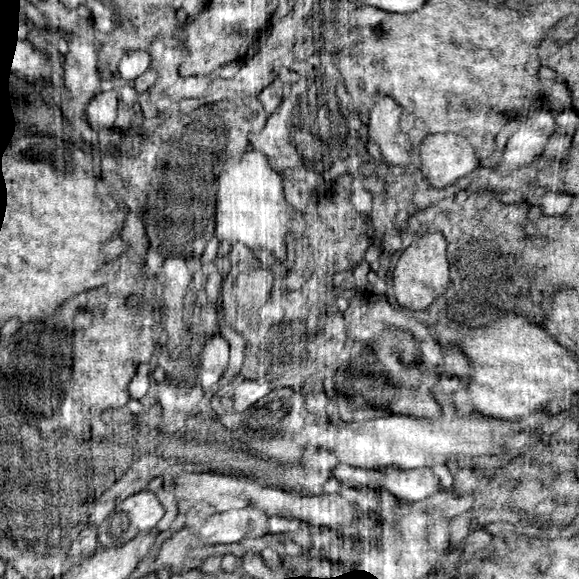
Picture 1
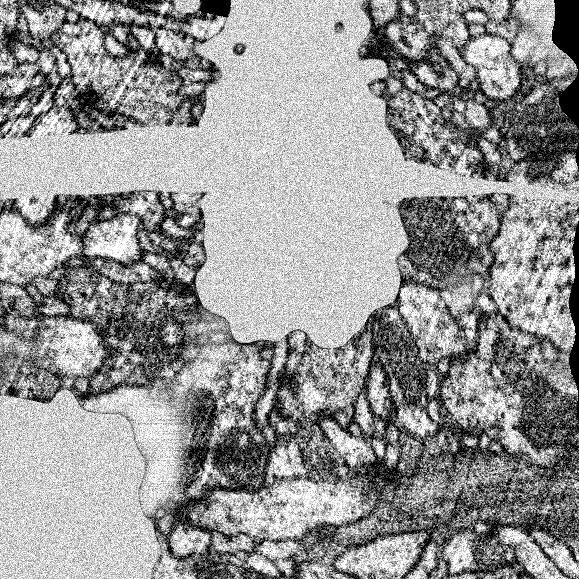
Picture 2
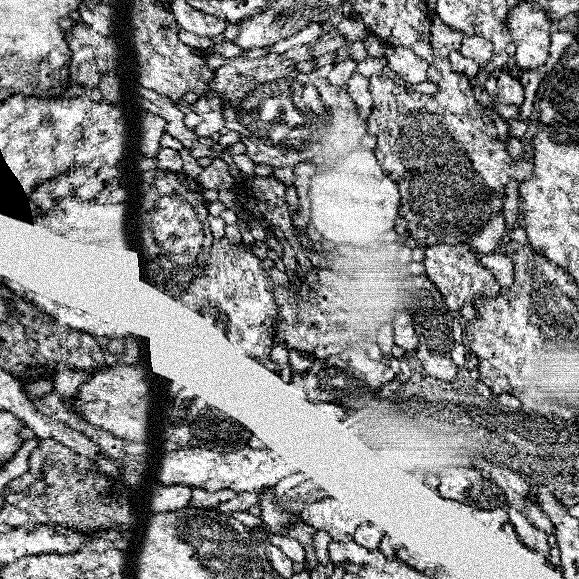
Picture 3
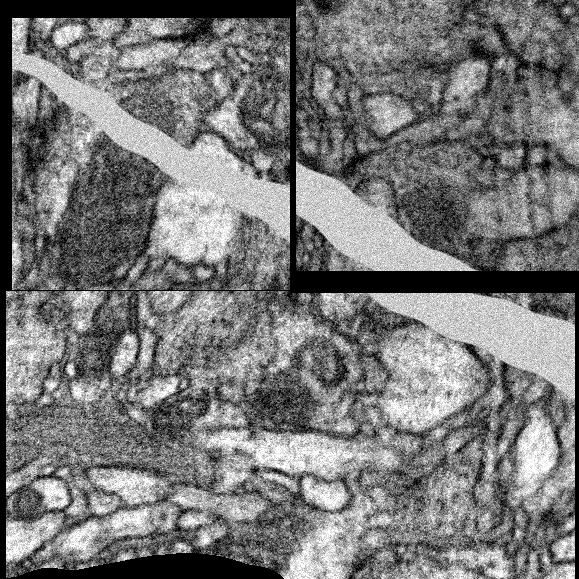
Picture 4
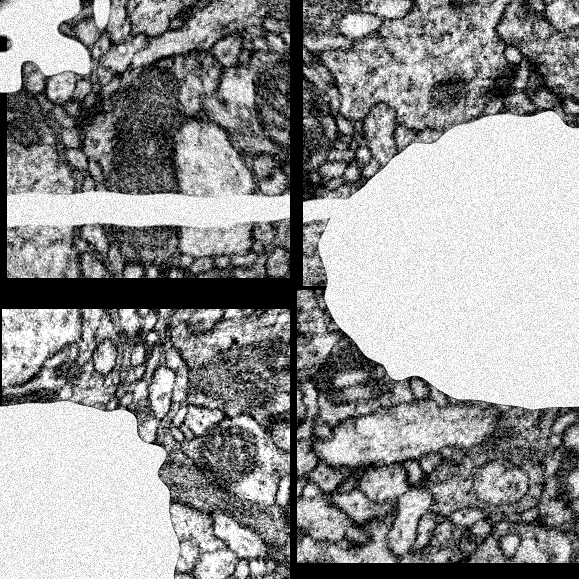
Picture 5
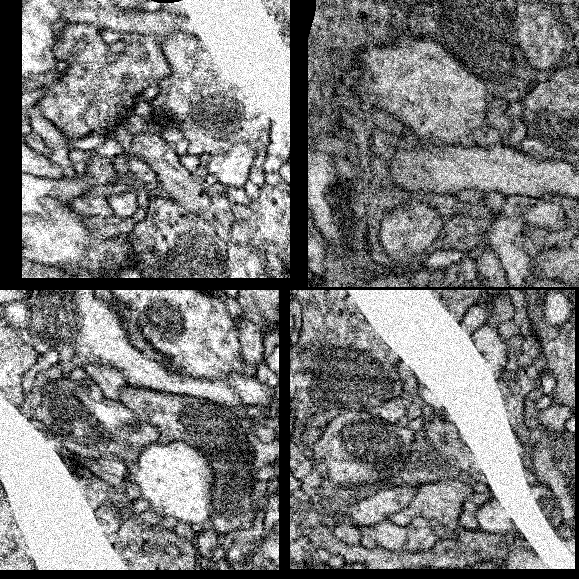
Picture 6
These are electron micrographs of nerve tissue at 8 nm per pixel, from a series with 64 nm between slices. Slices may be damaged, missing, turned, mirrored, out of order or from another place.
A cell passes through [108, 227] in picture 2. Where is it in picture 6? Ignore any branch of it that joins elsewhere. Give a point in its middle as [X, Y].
[232, 169]

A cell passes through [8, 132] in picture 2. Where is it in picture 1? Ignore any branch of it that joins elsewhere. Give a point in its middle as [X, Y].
[557, 150]

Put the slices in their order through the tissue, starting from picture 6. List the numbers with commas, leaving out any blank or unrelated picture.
6, 5, 1, 4, 3, 2

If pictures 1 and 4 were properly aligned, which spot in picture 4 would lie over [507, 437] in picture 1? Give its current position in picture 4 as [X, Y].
[416, 454]

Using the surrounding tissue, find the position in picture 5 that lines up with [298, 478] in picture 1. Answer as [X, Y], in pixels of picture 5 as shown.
[273, 519]

